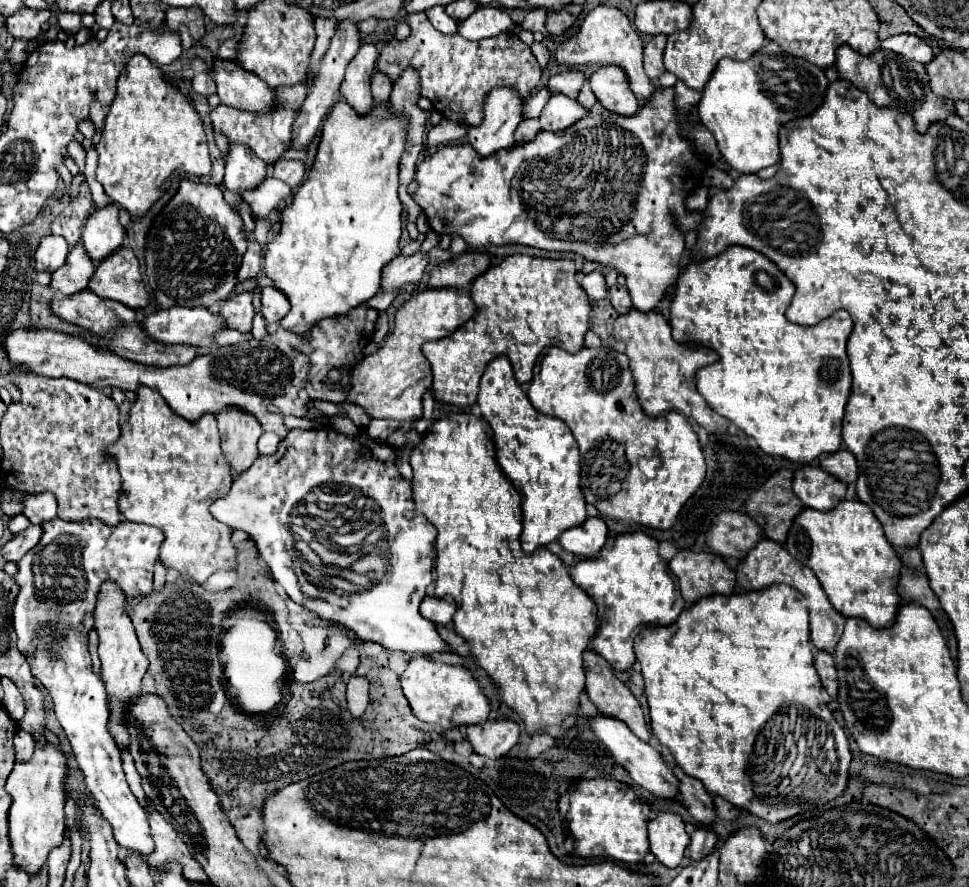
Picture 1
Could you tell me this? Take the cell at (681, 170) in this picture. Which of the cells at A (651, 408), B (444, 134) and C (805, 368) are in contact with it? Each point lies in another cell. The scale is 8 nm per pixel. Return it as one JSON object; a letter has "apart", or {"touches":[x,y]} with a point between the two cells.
{"A":{"touches":[644,312]},"B":{"touches":[449,143]},"C":{"touches":[677,279]}}

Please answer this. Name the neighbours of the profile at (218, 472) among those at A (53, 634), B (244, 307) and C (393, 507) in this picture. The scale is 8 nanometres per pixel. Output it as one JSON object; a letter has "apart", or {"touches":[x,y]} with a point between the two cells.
{"A":{"touches":[152,526]},"B":"apart","C":{"touches":[214,501]}}

